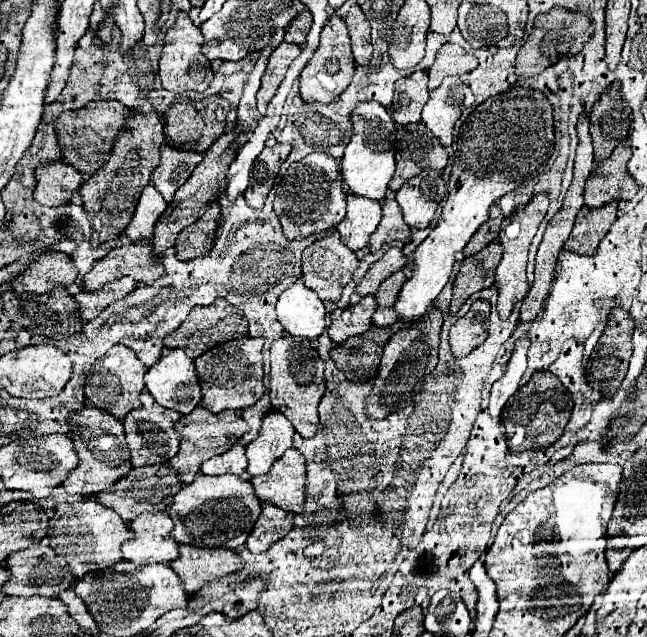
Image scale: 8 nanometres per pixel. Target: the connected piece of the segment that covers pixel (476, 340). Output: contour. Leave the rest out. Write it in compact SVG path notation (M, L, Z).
M474 300L472 308L450 328L450 348L456 358L466 356L488 338L488 314L490 304Z

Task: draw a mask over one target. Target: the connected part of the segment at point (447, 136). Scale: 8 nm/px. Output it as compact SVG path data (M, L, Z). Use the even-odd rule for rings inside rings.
M442 84L430 92L430 98L422 108L422 122L442 146L452 144L454 106L442 106Z

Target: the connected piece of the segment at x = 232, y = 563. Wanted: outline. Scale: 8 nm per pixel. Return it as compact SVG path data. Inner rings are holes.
M180 544L180 556L168 566L184 582L188 594L198 592L208 580L232 574L242 568L242 560L236 552L224 548L198 548Z

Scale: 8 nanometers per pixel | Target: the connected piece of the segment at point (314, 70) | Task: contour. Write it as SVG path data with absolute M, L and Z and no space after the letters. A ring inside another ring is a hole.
M334 14L334 16L330 16L330 20L326 22L326 26L320 34L320 46L316 48L314 56L310 58L310 62L304 66L304 70L300 74L300 96L304 100L322 102L322 104L332 102L332 98L340 96L342 90L346 90L348 82L352 80L354 66L356 66L356 62L352 58L346 24L344 24L342 18L338 18Z

